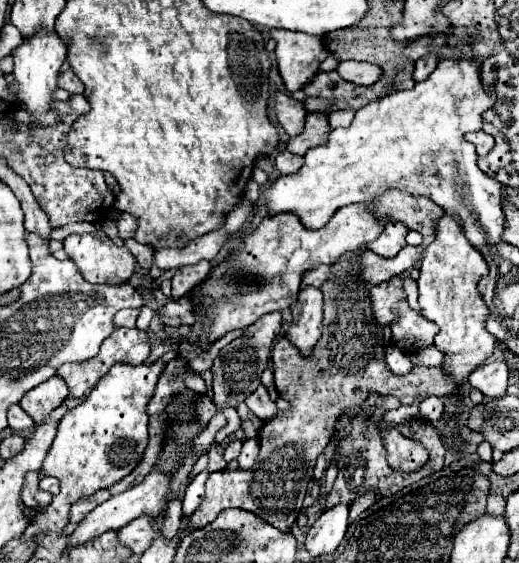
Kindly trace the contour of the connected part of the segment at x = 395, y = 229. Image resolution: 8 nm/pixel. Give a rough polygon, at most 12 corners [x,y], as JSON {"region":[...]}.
{"region":[[386,222],[368,248],[392,258],[406,246],[408,228]]}

